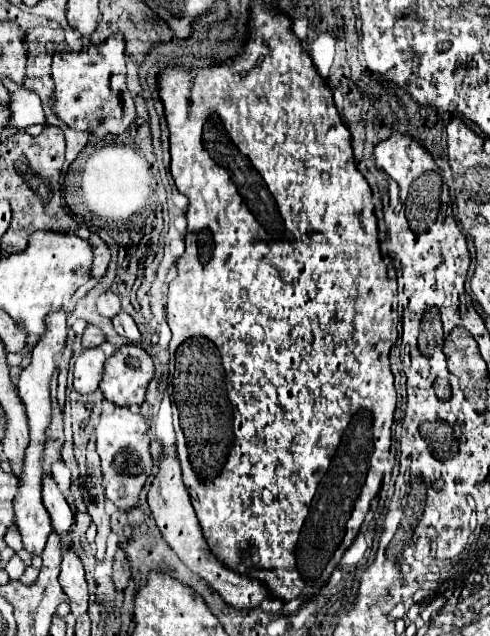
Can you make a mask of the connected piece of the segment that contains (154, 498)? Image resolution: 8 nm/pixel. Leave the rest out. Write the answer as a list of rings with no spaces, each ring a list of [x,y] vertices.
[[[164,455],[160,461],[160,473],[152,481],[152,489],[148,491],[148,505],[152,509],[152,515],[156,519],[156,525],[164,537],[164,541],[174,549],[178,559],[196,575],[200,575],[204,581],[210,583],[210,587],[234,609],[256,609],[264,599],[274,599],[270,591],[258,581],[248,575],[234,573],[232,569],[224,569],[224,565],[218,563],[218,559],[208,549],[208,543],[202,535],[200,523],[196,519],[196,513],[190,505],[188,491],[182,483],[180,475],[180,461],[176,457]]]

